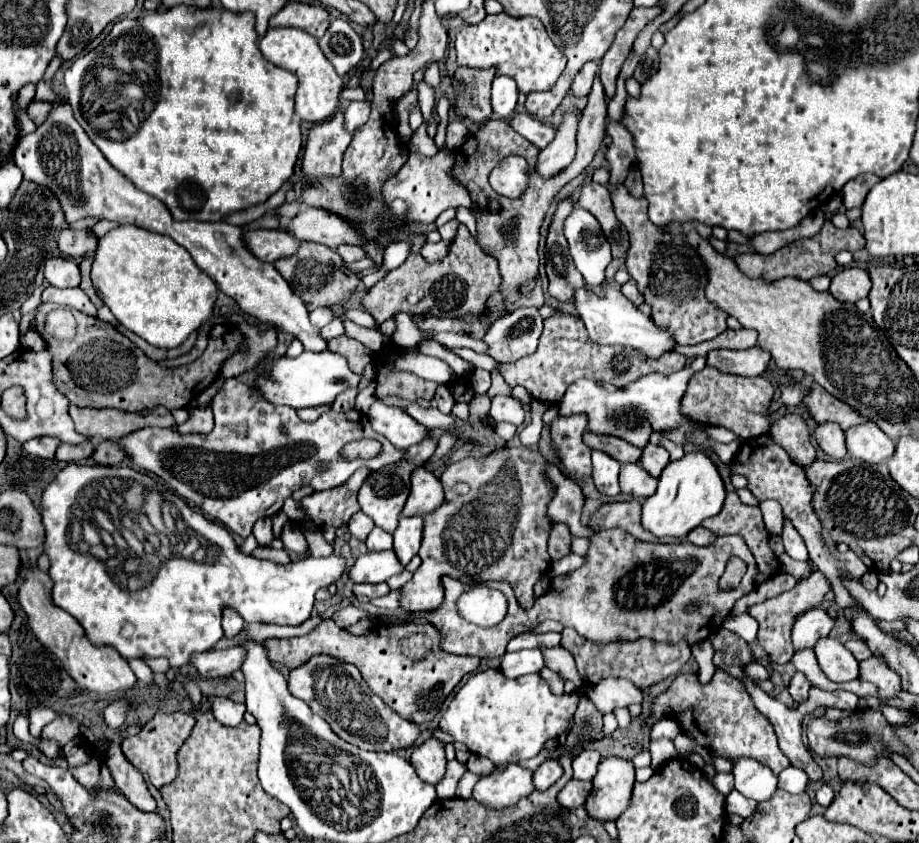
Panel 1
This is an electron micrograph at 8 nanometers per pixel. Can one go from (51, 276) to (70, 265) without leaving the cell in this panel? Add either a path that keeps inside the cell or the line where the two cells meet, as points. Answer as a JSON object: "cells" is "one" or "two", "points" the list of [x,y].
{"cells":"one","points":[[60,272]]}

